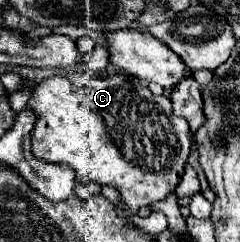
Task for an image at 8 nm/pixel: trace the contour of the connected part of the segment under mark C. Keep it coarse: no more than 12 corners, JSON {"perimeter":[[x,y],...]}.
{"perimeter":[[126,76],[32,88],[32,154],[112,184],[174,192],[188,122]]}

